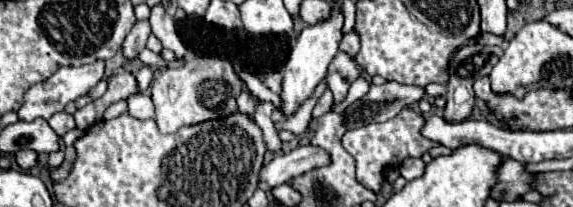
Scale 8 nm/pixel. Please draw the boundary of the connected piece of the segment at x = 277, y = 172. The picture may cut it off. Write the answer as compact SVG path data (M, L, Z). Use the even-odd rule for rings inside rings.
M310 144L306 146L298 146L288 154L282 156L274 156L268 166L264 164L260 168L260 184L274 188L278 184L288 182L294 176L300 176L302 172L308 172L310 168L318 168L318 166L326 166L330 164L330 156L326 156L326 152L322 152L322 148L314 148Z

